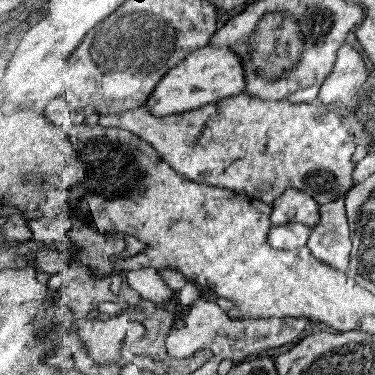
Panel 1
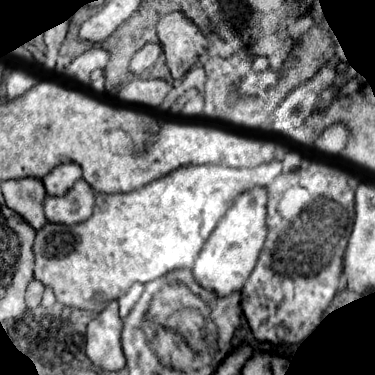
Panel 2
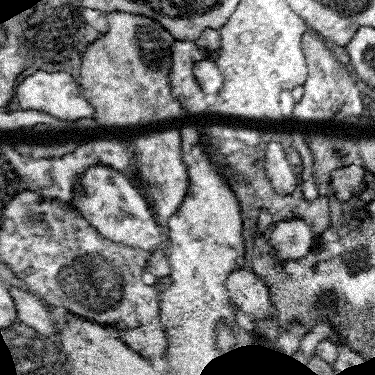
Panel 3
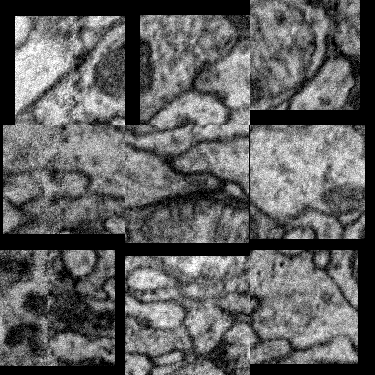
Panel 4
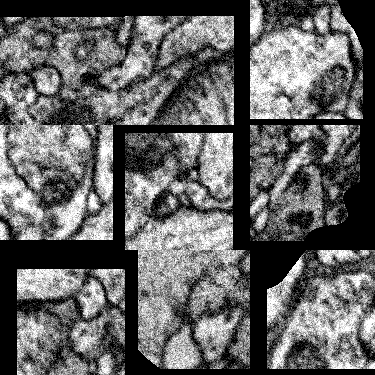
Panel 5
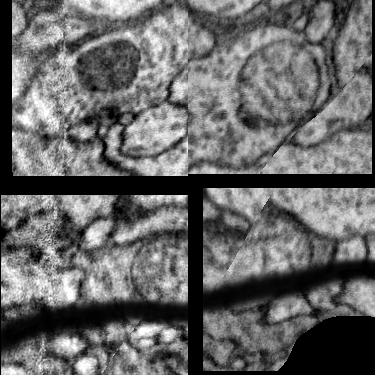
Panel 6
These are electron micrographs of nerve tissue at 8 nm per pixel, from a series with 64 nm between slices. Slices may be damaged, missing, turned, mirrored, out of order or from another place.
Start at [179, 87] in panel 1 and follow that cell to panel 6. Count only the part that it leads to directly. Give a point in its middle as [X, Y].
[158, 128]

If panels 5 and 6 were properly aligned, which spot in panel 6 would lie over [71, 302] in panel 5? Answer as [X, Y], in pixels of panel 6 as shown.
[325, 248]

